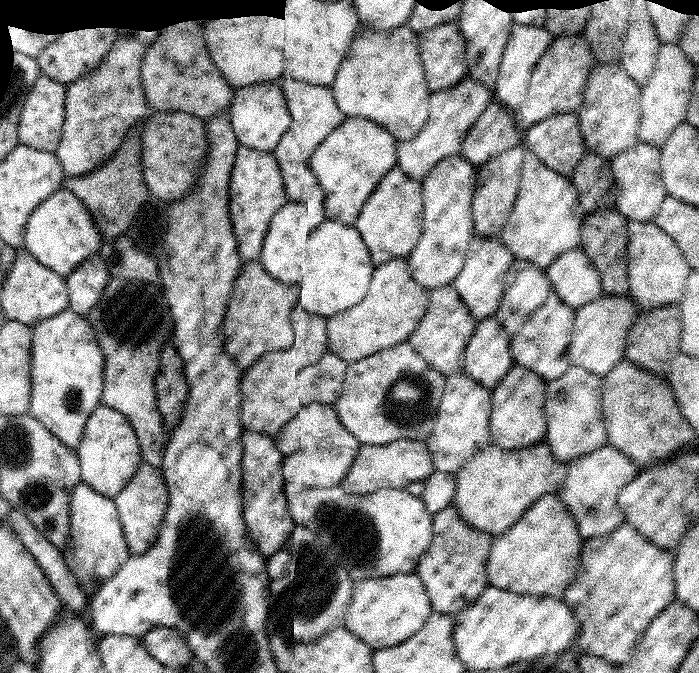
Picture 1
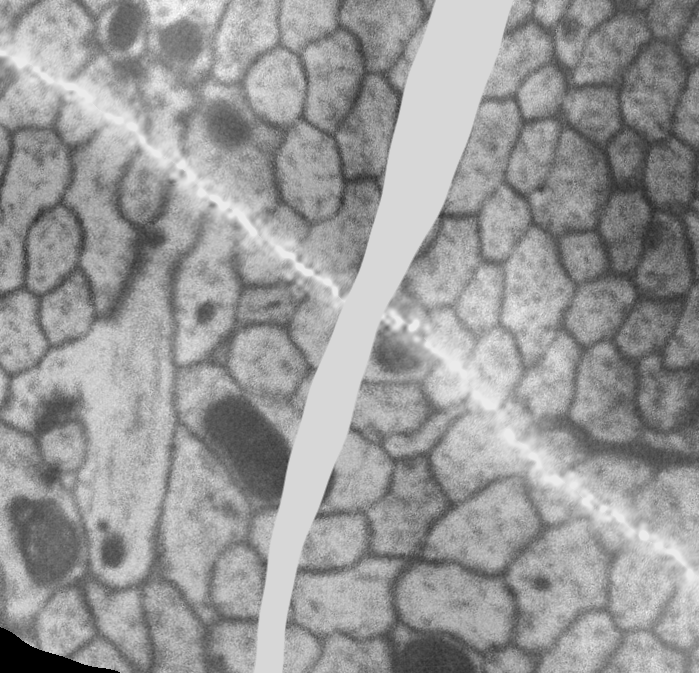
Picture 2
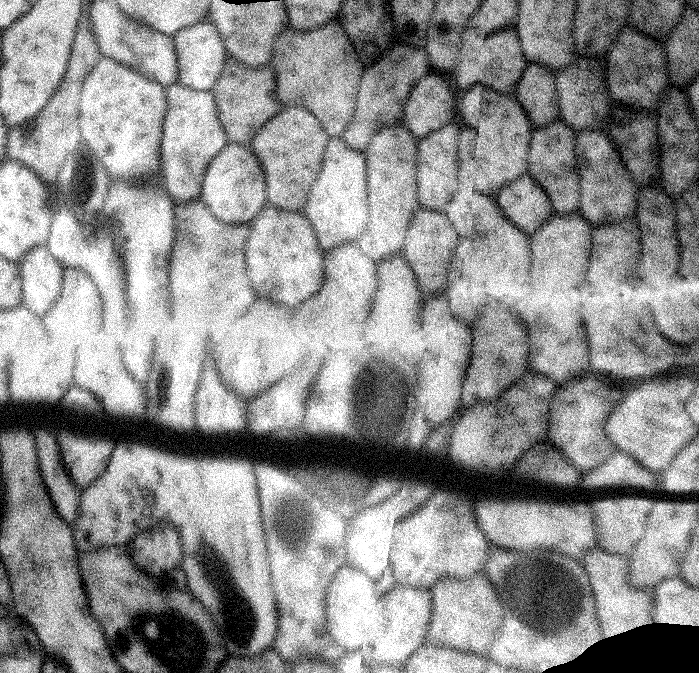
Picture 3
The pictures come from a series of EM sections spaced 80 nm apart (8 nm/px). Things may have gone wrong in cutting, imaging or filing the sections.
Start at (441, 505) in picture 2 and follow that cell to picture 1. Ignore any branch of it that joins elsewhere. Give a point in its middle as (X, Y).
(455, 570)

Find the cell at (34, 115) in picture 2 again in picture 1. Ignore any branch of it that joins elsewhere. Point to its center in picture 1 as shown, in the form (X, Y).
(35, 293)

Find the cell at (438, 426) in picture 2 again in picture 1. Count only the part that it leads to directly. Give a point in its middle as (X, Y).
(440, 488)

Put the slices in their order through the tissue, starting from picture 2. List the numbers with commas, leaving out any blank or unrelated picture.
2, 3, 1

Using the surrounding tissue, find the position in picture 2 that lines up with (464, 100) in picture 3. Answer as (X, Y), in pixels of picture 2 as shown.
(572, 103)

